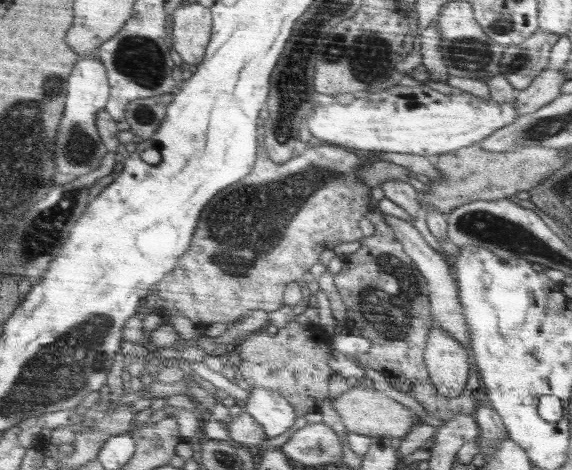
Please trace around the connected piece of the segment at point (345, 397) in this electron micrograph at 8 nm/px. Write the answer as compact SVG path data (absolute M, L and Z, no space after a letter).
M351 387L338 398L332 398L331 402L347 433L358 433L369 437L388 435L393 439L401 438L402 440L414 425L425 423L412 410L398 404L374 388Z

